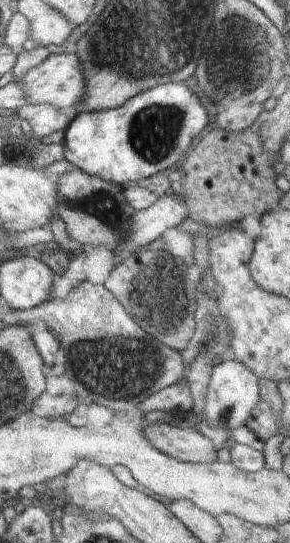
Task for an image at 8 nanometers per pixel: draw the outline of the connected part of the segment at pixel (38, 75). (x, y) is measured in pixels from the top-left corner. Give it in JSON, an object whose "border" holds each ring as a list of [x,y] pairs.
{"border":[[[76,53],[50,54],[42,64],[29,70],[29,72],[25,72],[21,82],[16,82],[16,84],[23,88],[30,104],[51,104],[51,106],[57,106],[59,110],[65,112],[73,111],[79,102],[83,102],[83,96],[87,92],[83,66],[79,63]]]}

